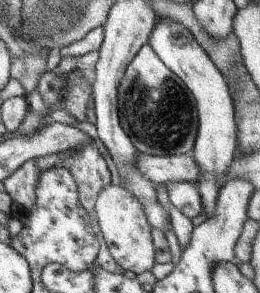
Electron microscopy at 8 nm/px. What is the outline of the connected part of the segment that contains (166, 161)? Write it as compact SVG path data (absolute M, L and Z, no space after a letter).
M136 152L136 166L154 184L165 184L171 186L173 183L186 181L194 183L200 176L198 164L191 154L150 156Z

